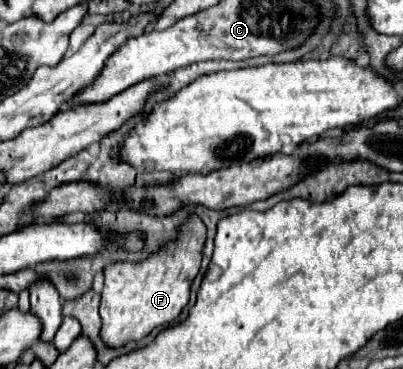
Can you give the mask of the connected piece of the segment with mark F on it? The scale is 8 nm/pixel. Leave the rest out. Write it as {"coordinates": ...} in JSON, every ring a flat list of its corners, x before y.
{"coordinates":[[191,216,181,228,179,240,167,244,161,254,139,264,111,264,105,268,105,288,101,296,101,340,107,348,121,348,129,342,143,340,153,328,173,324,183,306,189,302,191,282,199,272,201,248,205,244,205,224]]}

